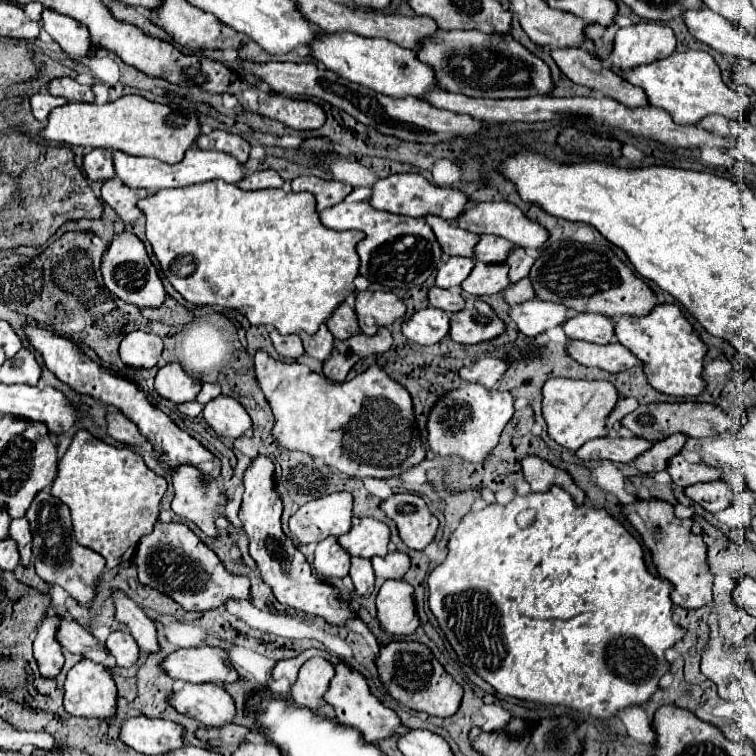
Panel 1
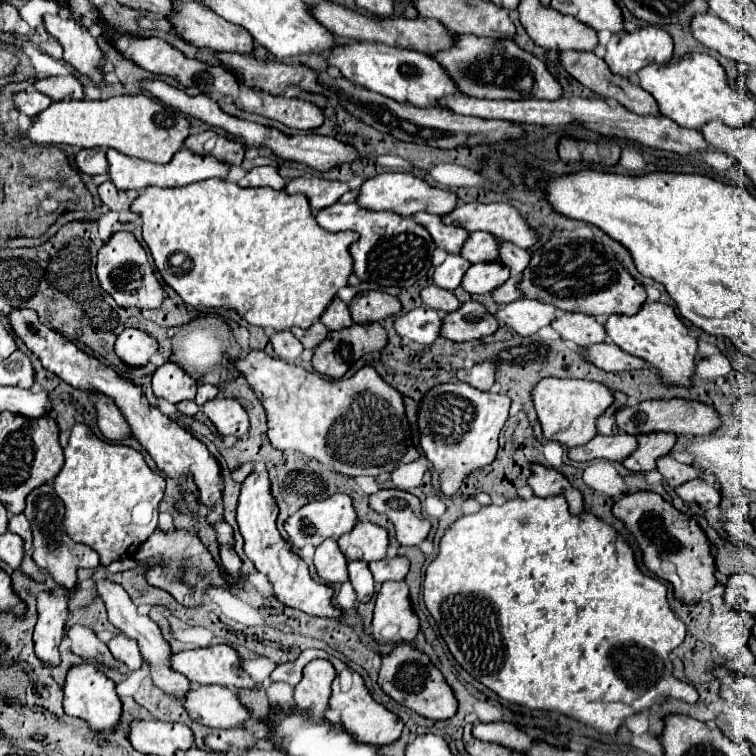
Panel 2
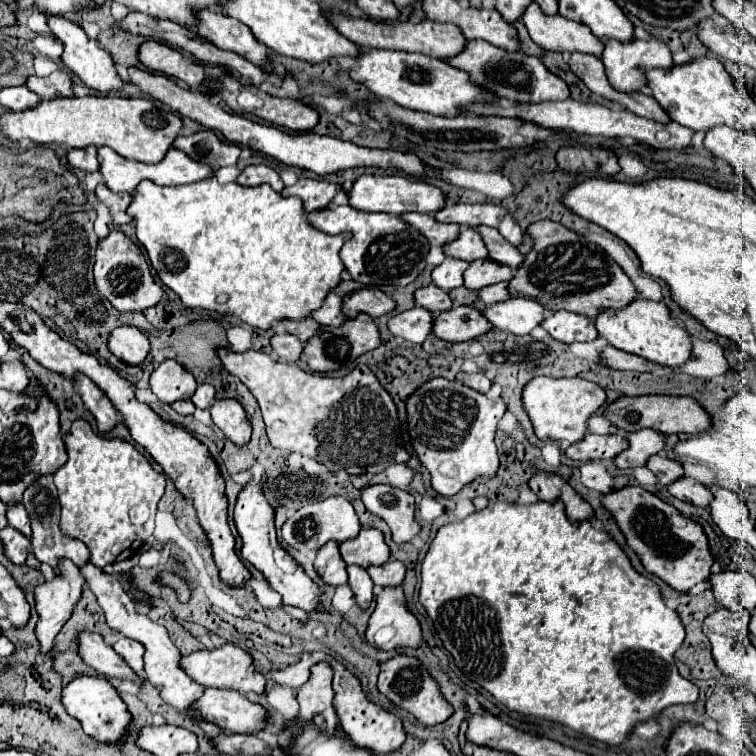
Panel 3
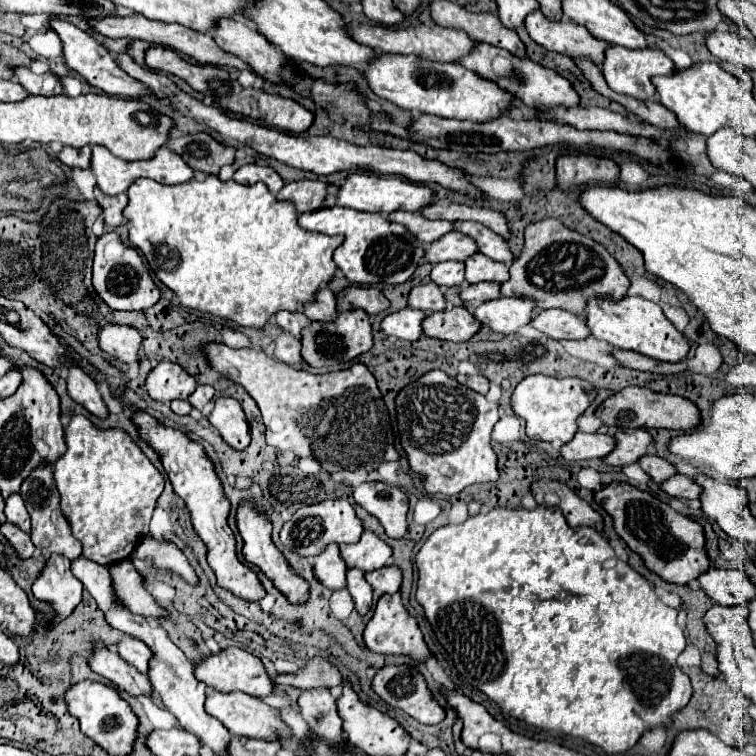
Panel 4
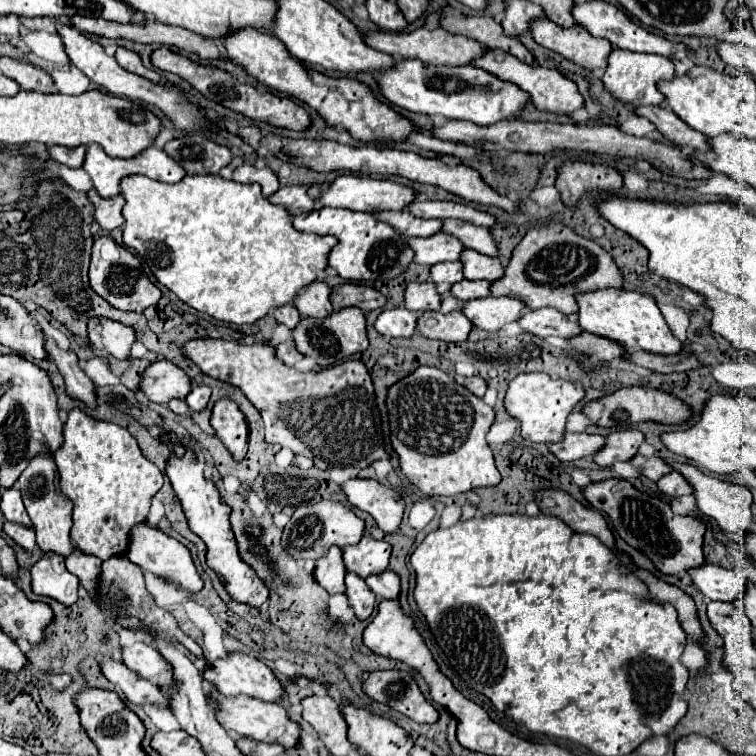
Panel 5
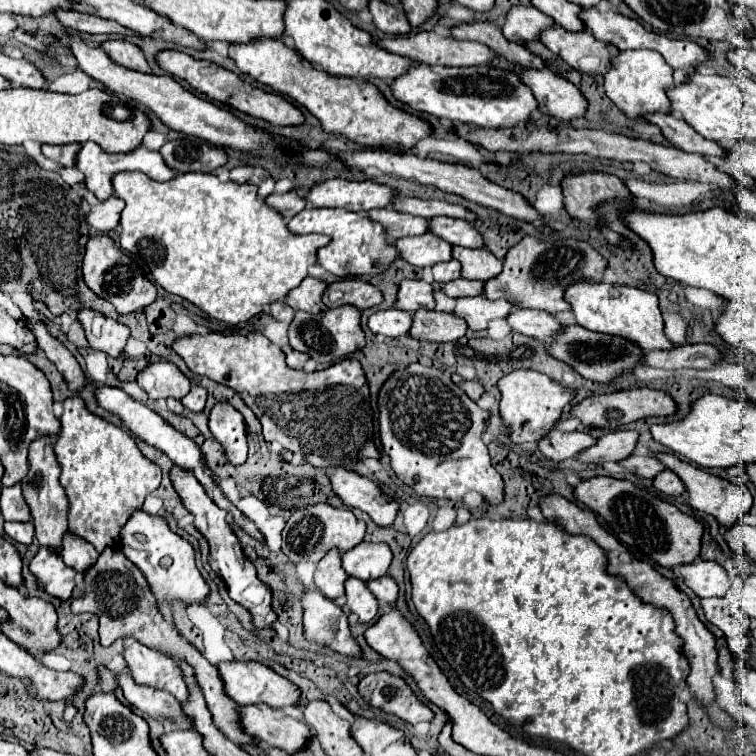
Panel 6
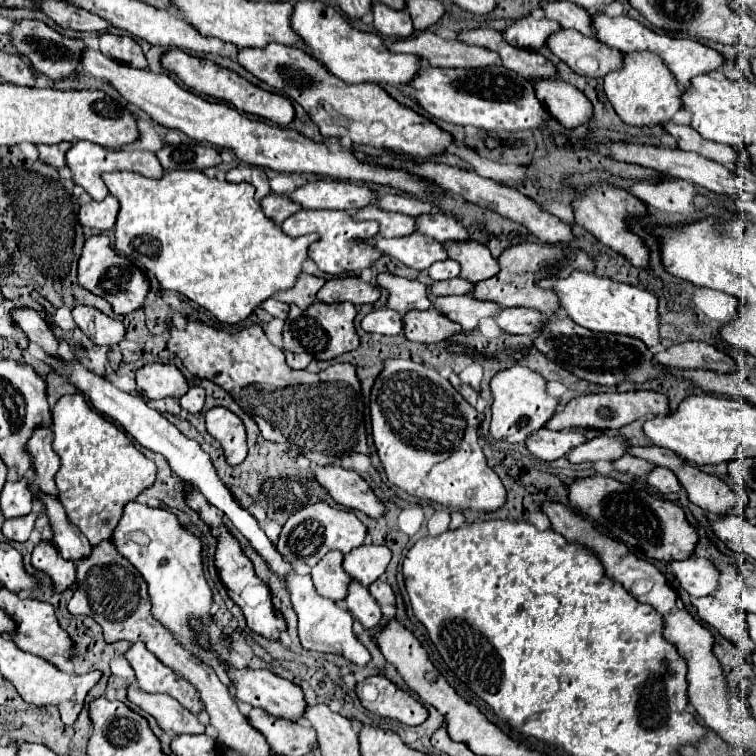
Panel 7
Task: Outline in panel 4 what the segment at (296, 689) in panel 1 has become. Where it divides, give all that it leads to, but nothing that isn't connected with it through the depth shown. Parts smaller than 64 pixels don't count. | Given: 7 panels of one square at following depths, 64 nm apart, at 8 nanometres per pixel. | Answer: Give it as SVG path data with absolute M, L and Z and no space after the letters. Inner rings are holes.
M310 688L310 690L304 690L298 698L298 704L300 704L300 712L302 712L302 718L308 722L310 730L320 736L322 740L330 742L330 744L342 744L344 742L344 736L342 736L342 720L336 712L336 698L330 694L330 688Z

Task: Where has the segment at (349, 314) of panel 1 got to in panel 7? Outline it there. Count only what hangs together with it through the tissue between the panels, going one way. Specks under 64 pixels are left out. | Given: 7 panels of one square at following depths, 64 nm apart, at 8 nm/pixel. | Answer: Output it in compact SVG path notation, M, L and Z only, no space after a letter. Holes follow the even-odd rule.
M300 274L300 278L298 278L294 288L278 292L274 298L282 300L286 304L296 304L298 308L308 308L308 306L312 306L316 302L316 294L324 286L324 282L326 282L324 278Z

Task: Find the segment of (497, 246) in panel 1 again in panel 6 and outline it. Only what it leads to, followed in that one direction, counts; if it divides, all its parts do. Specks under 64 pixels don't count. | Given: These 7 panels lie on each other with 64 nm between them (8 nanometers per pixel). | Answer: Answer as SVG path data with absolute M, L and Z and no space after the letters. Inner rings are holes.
M430 232L422 236L400 238L396 242L396 248L406 262L420 268L452 260L452 244Z

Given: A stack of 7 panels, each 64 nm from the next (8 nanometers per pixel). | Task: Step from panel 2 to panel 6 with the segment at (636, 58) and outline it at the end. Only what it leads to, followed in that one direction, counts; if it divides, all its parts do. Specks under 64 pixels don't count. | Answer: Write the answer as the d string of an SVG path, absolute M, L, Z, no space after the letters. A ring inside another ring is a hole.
M624 50L612 58L610 70L604 74L606 96L628 116L640 118L646 112L670 112L670 98L666 90L674 86L672 68L654 50Z

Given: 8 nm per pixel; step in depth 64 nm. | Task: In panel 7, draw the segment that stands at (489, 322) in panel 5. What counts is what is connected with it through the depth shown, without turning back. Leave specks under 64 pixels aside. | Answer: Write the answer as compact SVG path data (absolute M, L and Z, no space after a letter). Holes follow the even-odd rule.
M442 296L432 298L432 306L446 314L450 320L458 322L464 332L470 332L478 326L478 322L486 316L496 316L498 310L502 310L496 302L478 300L474 296Z

